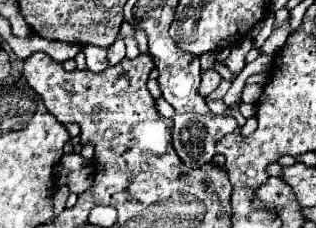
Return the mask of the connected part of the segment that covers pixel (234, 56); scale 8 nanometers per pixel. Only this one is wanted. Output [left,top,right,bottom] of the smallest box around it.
[225,36,251,76]

